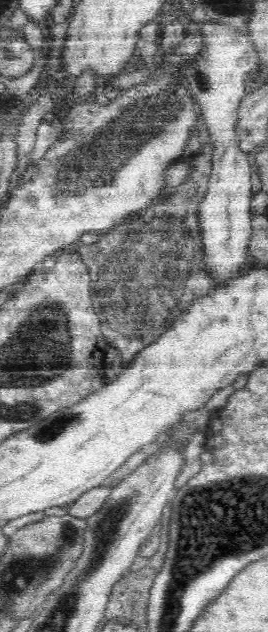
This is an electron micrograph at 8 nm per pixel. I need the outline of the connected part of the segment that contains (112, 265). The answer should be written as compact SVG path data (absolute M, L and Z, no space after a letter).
M205 138L196 153L179 158L185 162L185 178L177 186L147 208L130 214L125 222L117 222L96 242L78 248L88 266L93 304L103 311L99 316L103 336L121 352L124 368L137 353L167 332L192 302L211 293L213 282L196 262L201 252L198 203L209 190L214 148Z

